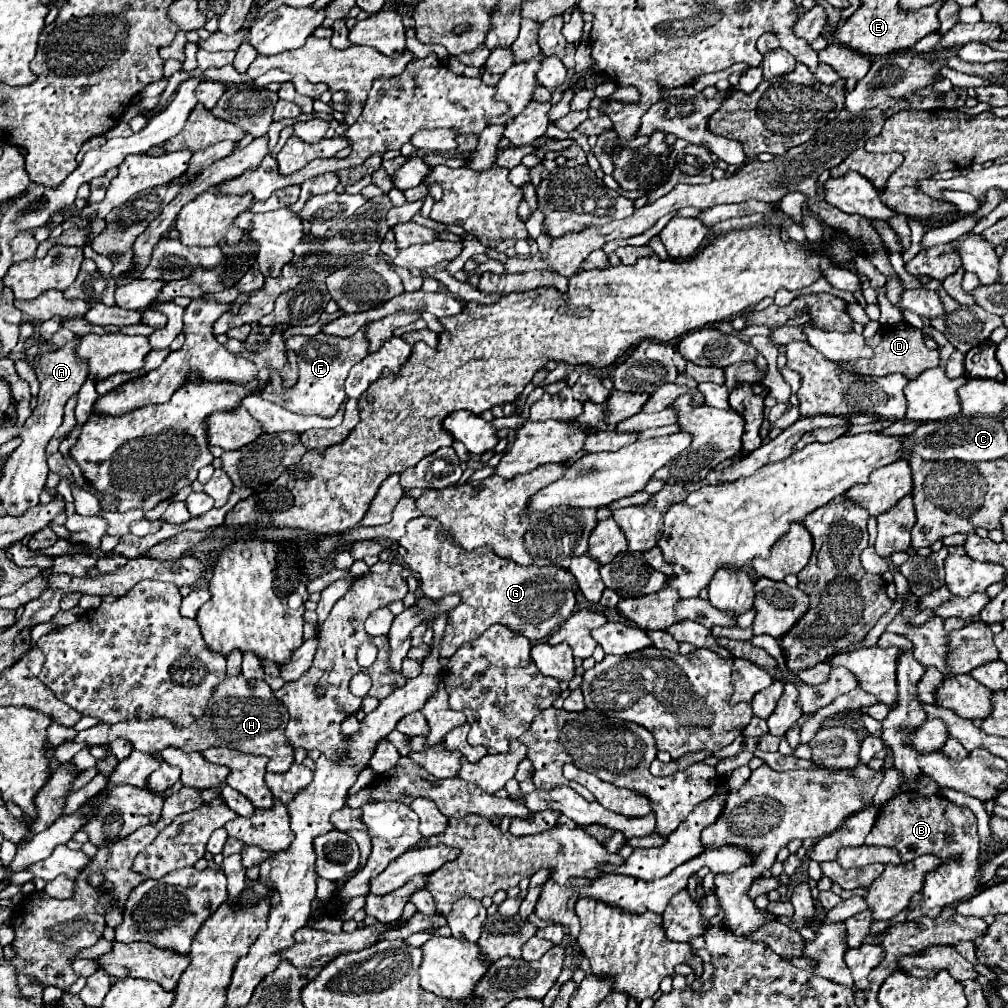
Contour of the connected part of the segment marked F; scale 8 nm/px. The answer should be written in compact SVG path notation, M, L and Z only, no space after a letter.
M323 332L313 338L291 336L287 338L287 348L297 352L299 358L299 380L295 388L283 392L279 376L275 376L275 380L271 380L271 384L261 392L261 396L295 414L317 414L323 418L331 418L347 398L347 394L343 392L343 384L349 370L367 356L367 340L363 338L363 332L357 332L351 338L337 338Z

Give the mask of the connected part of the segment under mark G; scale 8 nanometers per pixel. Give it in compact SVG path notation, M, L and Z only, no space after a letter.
M421 516L407 524L407 534L399 540L399 544L407 548L403 560L407 568L421 578L421 590L425 596L461 596L461 602L451 610L445 626L439 652L441 658L449 658L461 644L479 638L493 624L503 624L511 632L521 634L531 642L539 642L553 634L563 620L573 614L575 594L569 570L559 566L519 566L511 560L499 558L491 546L465 550L451 538L441 540L441 530L443 528L437 520Z

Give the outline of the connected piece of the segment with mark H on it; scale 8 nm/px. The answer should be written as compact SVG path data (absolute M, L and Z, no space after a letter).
M241 674L225 678L211 696L211 704L207 704L207 712L203 712L203 718L195 720L187 728L177 728L167 718L151 718L151 720L131 720L131 722L119 722L119 724L97 724L93 728L87 728L77 734L73 742L83 742L87 746L105 746L111 740L125 738L133 744L135 750L141 752L161 752L169 746L181 748L185 752L193 750L207 750L207 748L233 748L245 754L263 754L269 758L267 772L283 774L293 764L293 746L285 738L285 726L287 726L287 708L275 698L273 690L263 682L257 680L251 688L247 678Z

